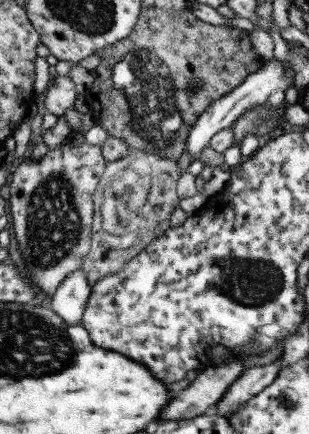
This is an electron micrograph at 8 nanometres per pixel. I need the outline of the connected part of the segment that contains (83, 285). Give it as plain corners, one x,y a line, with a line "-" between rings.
82,270
74,271
56,293
52,300
53,309
68,323
68,325
82,325
85,317
86,310
90,303
90,299
93,293
93,286
90,284
88,273

